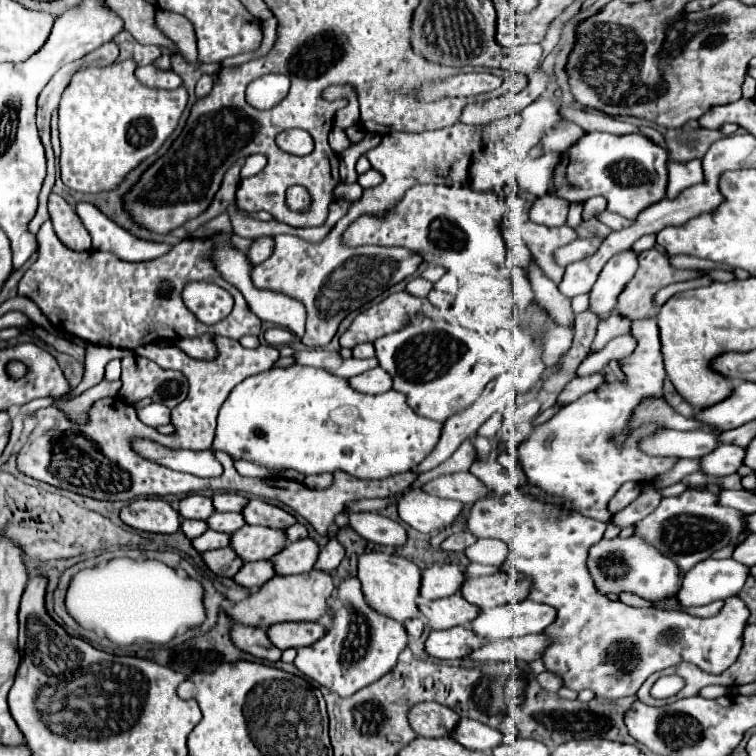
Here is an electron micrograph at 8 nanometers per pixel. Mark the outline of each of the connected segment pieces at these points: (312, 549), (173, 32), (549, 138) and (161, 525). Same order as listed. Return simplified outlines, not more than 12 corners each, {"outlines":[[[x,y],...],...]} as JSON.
{"outlines":[[[314,539],[288,543],[270,561],[278,575],[310,571],[320,547]],[[156,7],[154,23],[188,63],[197,59],[193,25]],[[561,119],[542,139],[544,151],[568,149],[586,132]],[[136,499],[122,509],[126,525],[176,533],[180,513],[162,499]]]}

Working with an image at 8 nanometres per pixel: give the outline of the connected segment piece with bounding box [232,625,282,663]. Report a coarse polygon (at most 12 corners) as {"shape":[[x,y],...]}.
{"shape":[[234,625],[232,641],[266,661],[280,661],[266,629]]}

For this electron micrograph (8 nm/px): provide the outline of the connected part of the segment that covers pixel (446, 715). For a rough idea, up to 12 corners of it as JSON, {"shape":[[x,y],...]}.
{"shape":[[418,703],[408,721],[422,737],[450,737],[460,715]]}

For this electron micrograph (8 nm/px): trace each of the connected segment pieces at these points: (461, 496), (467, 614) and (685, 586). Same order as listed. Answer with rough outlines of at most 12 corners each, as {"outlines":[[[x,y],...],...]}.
{"outlines":[[[470,471],[422,485],[430,495],[474,503],[490,489]],[[462,595],[422,601],[430,629],[468,625],[480,607]],[[706,559],[678,591],[682,607],[738,595],[748,567]]]}

